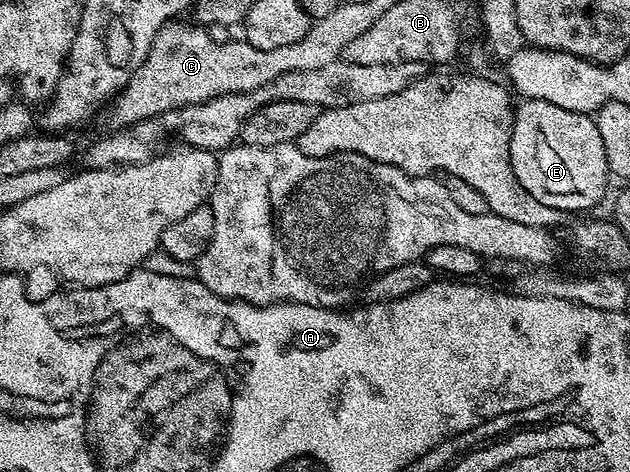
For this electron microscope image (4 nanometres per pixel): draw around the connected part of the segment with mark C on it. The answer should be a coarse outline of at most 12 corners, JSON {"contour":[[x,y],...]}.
{"contour":[[170,21],[117,95],[128,122],[227,95],[221,39]]}

